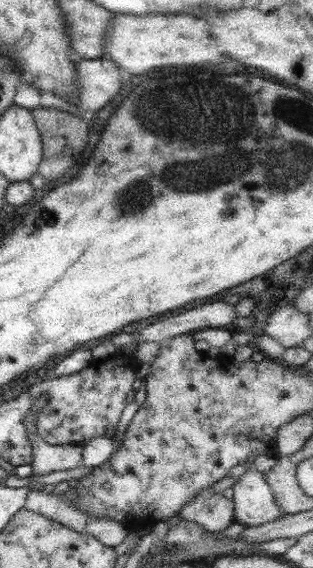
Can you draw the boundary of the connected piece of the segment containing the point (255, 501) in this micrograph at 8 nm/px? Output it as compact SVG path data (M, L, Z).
M260 454L250 455L244 465L249 465L247 472L237 477L240 480L232 487L234 490L235 521L243 526L256 526L280 519L283 514L275 500L268 481L262 478L264 473L254 468L254 461Z

